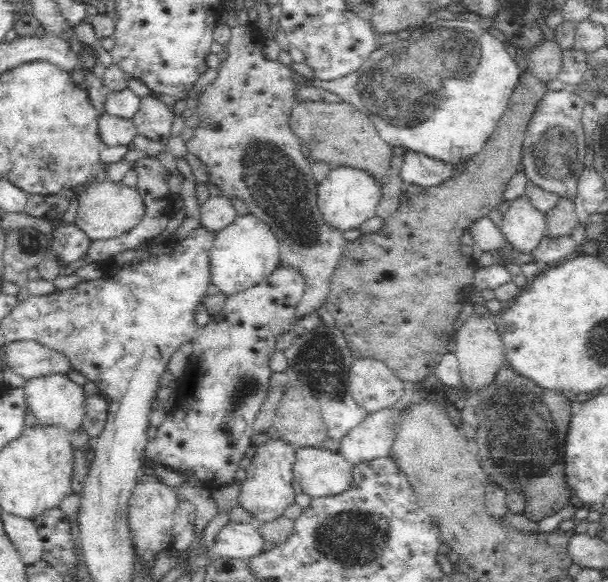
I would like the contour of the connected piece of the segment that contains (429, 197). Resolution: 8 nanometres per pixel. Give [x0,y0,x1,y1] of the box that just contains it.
[325,64,547,382]

